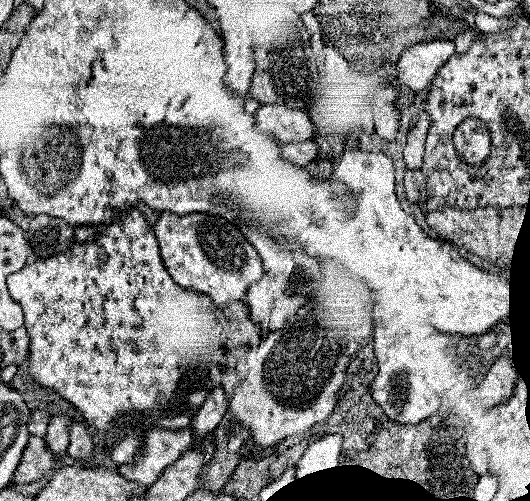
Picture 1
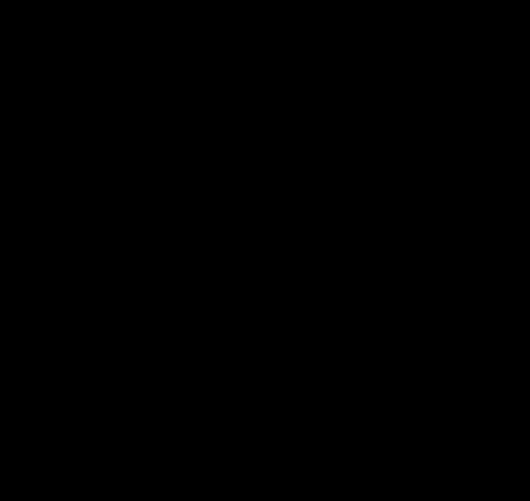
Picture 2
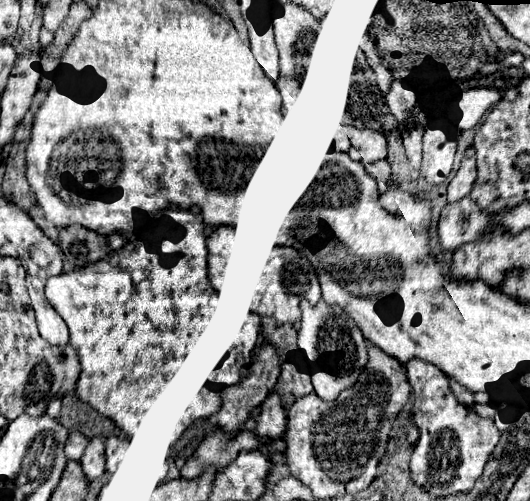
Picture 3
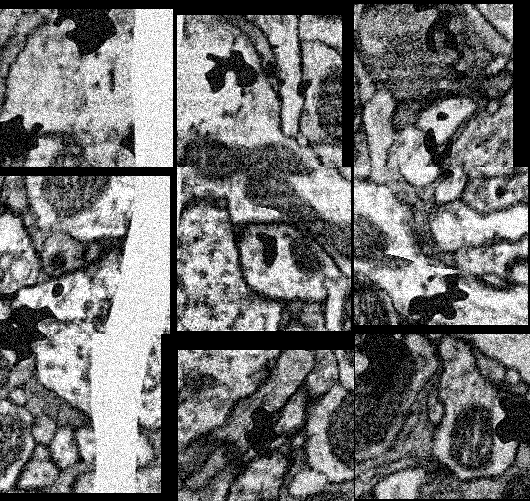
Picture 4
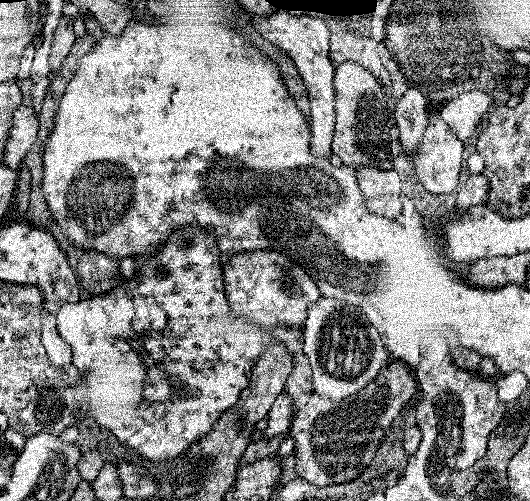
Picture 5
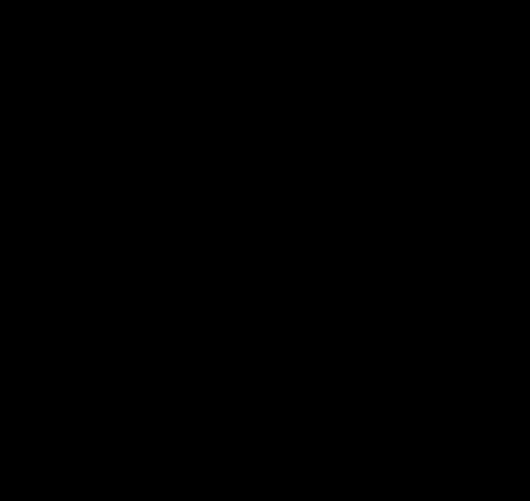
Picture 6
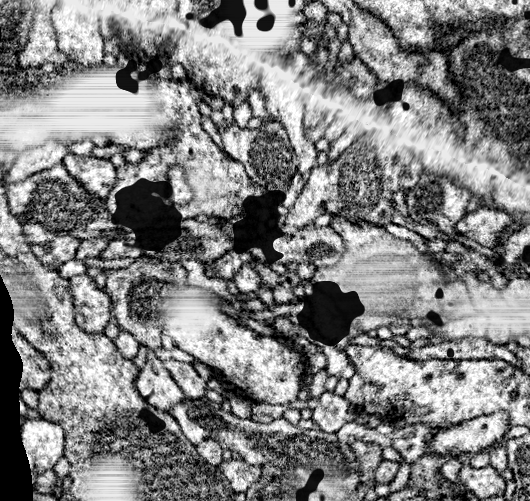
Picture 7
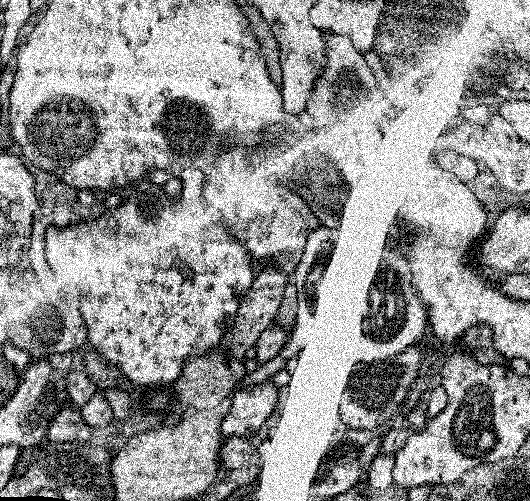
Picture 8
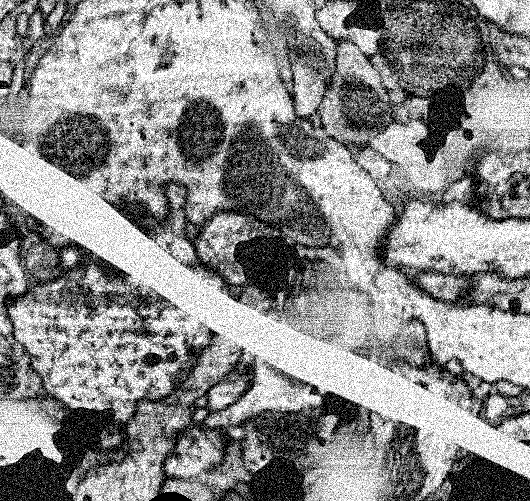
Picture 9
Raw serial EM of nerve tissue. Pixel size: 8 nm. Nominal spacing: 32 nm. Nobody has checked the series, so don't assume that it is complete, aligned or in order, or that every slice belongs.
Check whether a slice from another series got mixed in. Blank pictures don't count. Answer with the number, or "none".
7

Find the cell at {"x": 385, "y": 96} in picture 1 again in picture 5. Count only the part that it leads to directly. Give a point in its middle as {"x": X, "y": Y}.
{"x": 440, "y": 153}

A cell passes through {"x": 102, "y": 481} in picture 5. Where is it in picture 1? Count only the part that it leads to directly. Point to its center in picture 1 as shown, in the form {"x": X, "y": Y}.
{"x": 58, "y": 437}

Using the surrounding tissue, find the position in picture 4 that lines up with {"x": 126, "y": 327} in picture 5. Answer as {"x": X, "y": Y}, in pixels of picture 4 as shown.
{"x": 82, "y": 310}

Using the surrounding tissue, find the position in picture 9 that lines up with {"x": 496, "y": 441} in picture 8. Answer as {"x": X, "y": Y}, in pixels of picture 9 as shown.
{"x": 420, "y": 479}

